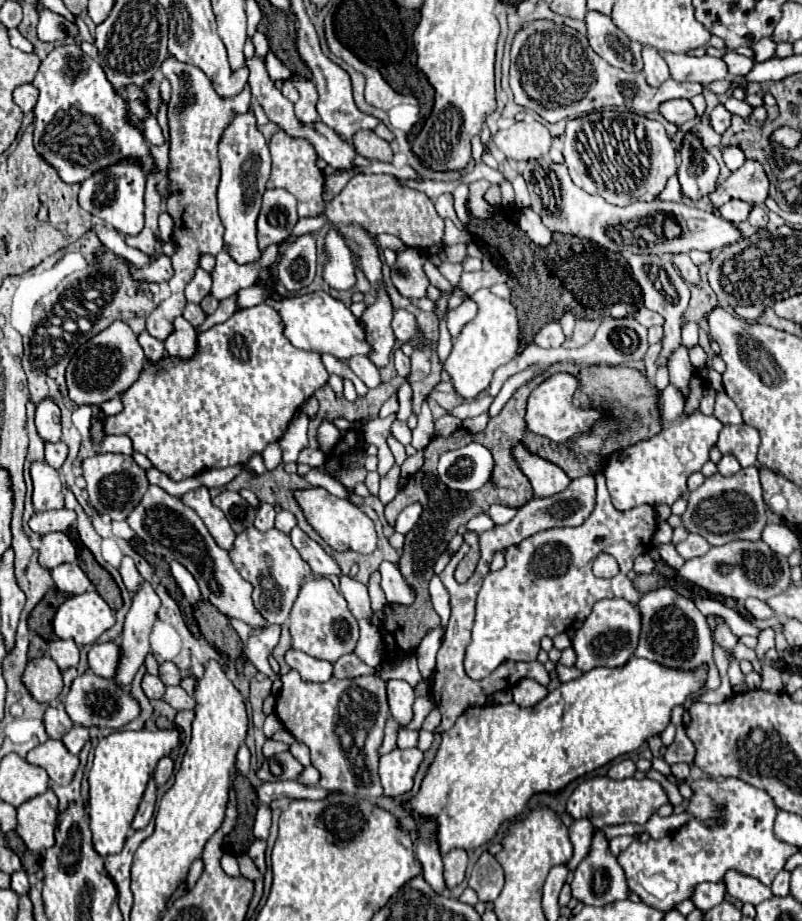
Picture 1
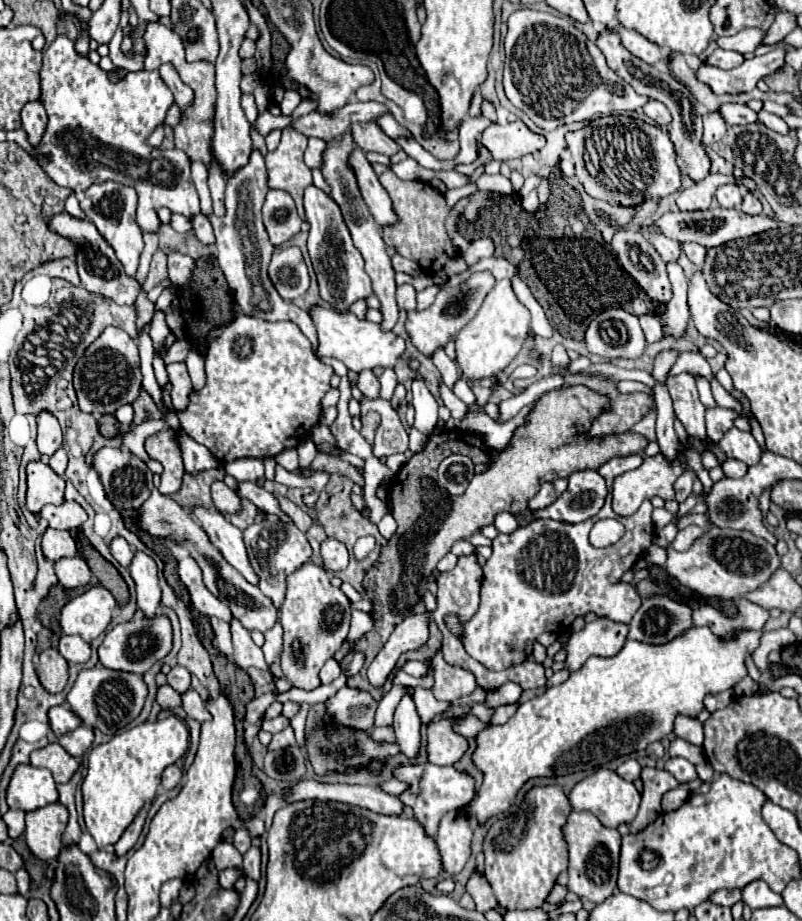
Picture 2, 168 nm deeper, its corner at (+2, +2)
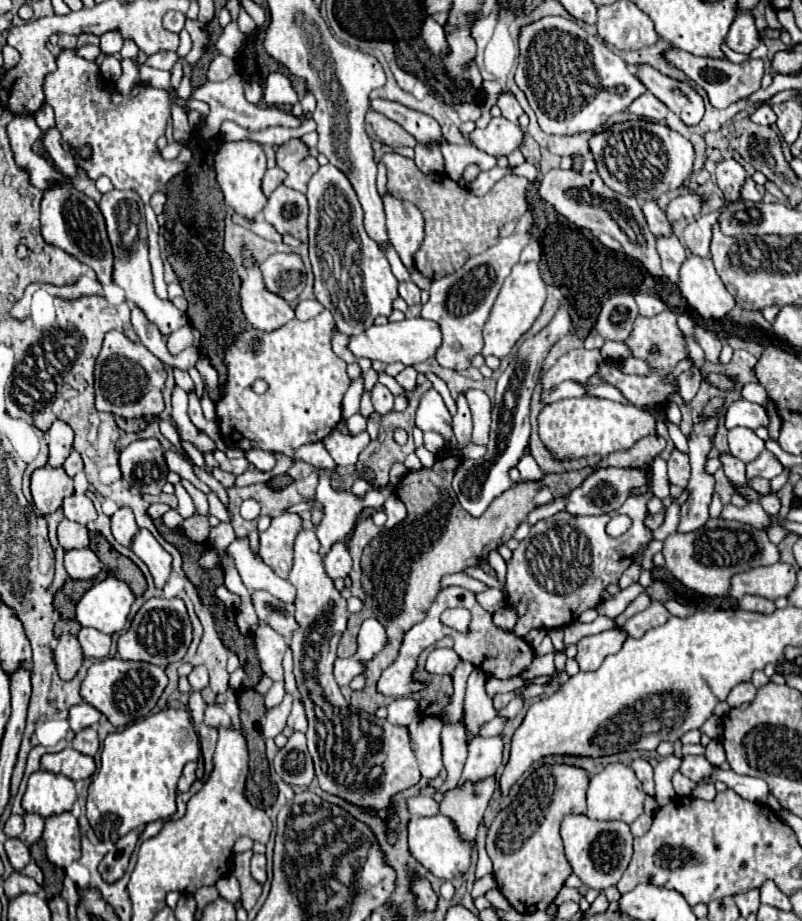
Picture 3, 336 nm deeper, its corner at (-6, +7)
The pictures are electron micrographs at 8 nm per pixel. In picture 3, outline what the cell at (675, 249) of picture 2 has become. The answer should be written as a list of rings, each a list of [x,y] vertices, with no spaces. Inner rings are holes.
[[[655,200],[643,202],[643,214],[645,214],[645,218],[647,218],[649,230],[651,230],[655,236],[663,236],[663,238],[673,236],[673,226],[671,226],[671,222],[667,220],[665,212],[657,206]]]

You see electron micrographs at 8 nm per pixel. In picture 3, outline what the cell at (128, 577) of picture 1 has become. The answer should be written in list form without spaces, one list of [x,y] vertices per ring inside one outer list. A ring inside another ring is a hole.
[[[121,508],[117,510],[113,516],[111,516],[111,530],[113,530],[113,536],[115,540],[121,544],[121,546],[131,546],[135,534],[139,532],[137,524],[135,524],[135,518],[133,518],[133,512],[129,508]]]

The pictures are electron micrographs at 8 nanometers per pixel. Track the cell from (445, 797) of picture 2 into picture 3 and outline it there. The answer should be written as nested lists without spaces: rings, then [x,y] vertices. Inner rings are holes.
[[[475,736],[469,742],[469,756],[465,760],[465,768],[457,786],[463,786],[465,782],[477,784],[495,776],[495,770],[501,766],[501,754],[503,742],[499,736],[493,738]]]

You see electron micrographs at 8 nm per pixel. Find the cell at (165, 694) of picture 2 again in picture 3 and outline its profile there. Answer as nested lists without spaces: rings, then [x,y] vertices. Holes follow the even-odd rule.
[[[191,692],[187,708],[189,708],[189,712],[191,712],[193,724],[195,724],[195,726],[203,724],[203,712],[205,712],[205,700],[201,698],[201,694],[199,694],[199,692]]]

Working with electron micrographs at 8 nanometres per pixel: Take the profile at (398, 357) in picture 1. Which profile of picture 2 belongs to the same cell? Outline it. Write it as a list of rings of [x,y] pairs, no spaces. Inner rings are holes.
[[[419,379],[413,381],[413,401],[411,401],[413,409],[415,409],[415,429],[421,431],[423,435],[427,435],[429,431],[435,429],[439,417],[437,417],[437,401],[431,395],[431,391],[427,389],[427,385]]]

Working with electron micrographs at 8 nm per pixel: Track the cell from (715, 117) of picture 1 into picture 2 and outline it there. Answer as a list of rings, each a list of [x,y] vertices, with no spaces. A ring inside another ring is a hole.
[[[725,103],[719,111],[725,117],[727,125],[749,125],[749,123],[757,121],[757,113],[753,109],[749,109],[747,105]]]

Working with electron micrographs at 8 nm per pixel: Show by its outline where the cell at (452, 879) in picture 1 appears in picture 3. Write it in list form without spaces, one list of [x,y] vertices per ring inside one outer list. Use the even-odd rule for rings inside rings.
[[[495,778],[483,780],[483,784],[465,784],[463,788],[455,788],[445,792],[439,810],[443,816],[451,818],[461,840],[471,842],[477,836],[477,828],[481,824],[483,812],[491,800],[495,790]]]

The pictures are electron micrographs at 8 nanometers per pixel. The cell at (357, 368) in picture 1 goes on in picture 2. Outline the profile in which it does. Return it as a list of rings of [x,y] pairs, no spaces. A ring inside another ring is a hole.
[[[363,371],[359,373],[359,383],[357,383],[359,391],[367,397],[367,399],[377,399],[379,397],[379,381],[373,375],[373,371]]]

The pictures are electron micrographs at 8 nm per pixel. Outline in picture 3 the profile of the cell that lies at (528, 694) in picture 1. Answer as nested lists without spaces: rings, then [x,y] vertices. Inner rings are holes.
[[[475,668],[467,680],[465,716],[467,716],[467,740],[471,740],[477,734],[477,728],[481,724],[497,716],[493,700],[485,692],[485,672],[479,672],[479,668]]]

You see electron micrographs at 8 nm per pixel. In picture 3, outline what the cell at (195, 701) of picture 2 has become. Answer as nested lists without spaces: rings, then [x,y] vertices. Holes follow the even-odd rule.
[[[207,704],[205,708],[205,724],[207,726],[231,726],[231,718],[225,714],[225,710],[217,704]]]

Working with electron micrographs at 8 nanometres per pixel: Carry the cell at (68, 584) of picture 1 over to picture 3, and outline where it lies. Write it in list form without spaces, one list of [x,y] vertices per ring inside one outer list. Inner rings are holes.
[[[69,550],[65,552],[65,570],[73,580],[91,580],[101,572],[101,562],[93,550]]]

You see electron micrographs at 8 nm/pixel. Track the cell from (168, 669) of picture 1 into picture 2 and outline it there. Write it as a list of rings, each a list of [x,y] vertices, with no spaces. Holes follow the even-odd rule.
[[[175,665],[169,675],[167,675],[167,683],[177,691],[177,693],[185,693],[191,687],[191,673],[185,667]]]

